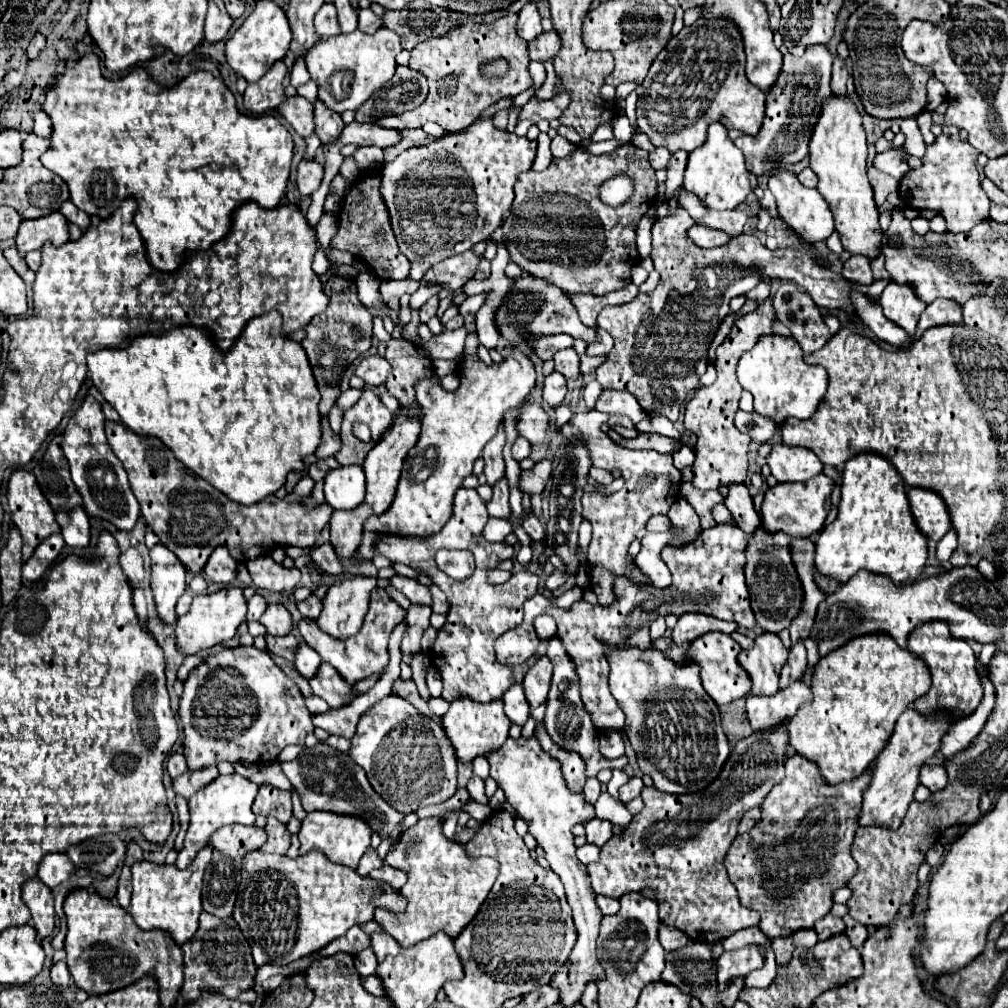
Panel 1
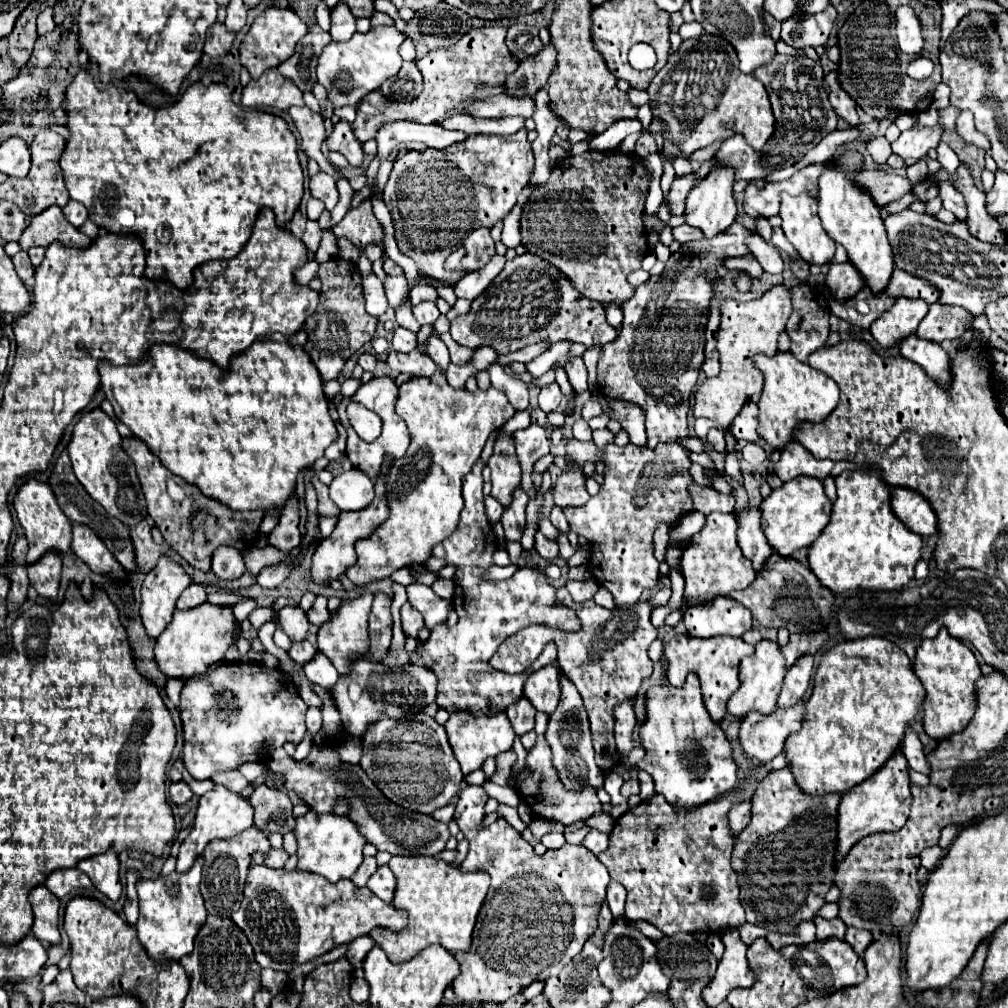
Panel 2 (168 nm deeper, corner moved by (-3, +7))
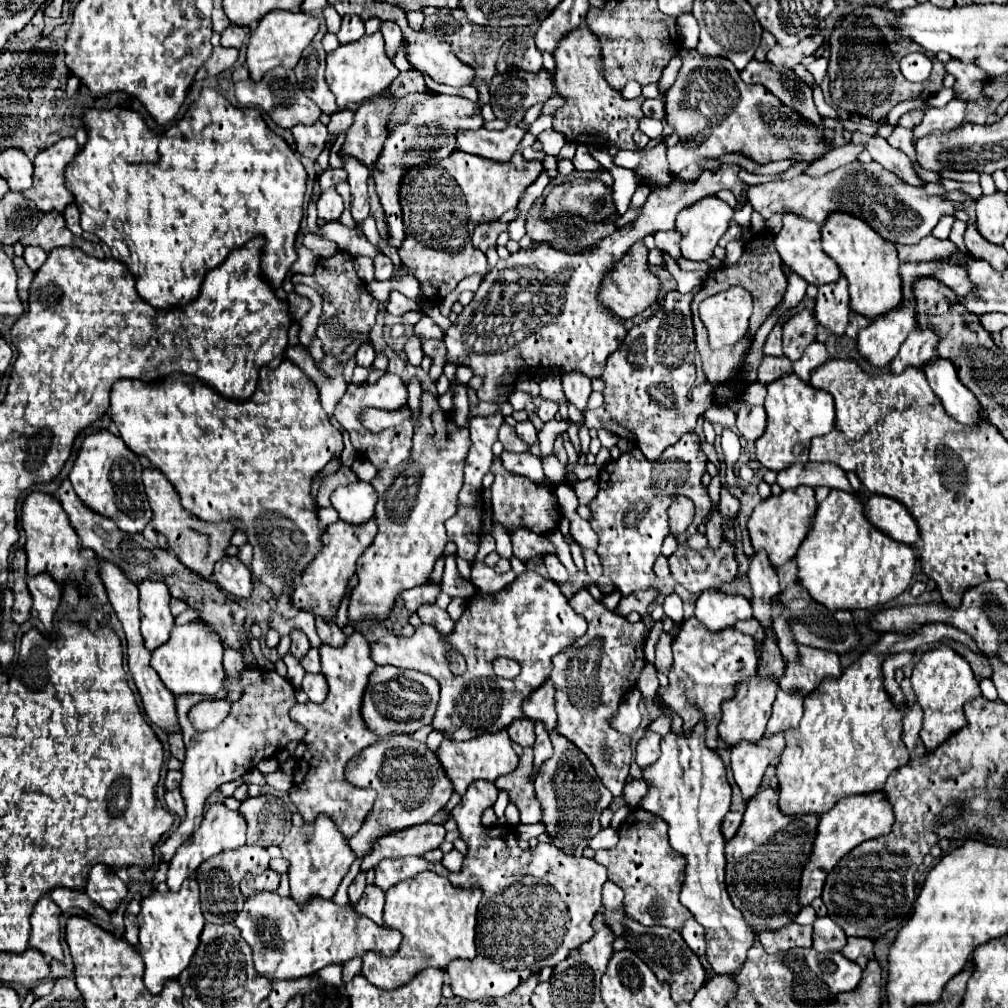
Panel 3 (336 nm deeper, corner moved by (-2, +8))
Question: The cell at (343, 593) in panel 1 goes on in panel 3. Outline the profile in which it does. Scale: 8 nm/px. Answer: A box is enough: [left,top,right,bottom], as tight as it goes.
[288,633,380,839]

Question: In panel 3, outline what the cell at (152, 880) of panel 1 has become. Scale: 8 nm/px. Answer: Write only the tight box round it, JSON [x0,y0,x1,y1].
[138,879,204,995]

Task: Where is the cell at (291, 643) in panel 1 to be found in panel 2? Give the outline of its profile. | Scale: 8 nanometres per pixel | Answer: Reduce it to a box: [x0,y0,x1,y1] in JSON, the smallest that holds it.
[289,640,315,664]

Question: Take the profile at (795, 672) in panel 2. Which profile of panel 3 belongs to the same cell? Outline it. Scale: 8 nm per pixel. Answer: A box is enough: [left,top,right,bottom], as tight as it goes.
[764,691,802,737]

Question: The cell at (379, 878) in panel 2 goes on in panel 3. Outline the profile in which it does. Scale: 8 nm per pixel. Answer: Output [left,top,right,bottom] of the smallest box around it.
[354,885,384,925]

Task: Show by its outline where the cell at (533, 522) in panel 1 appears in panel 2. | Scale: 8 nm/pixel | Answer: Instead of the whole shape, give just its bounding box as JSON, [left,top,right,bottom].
[535,532,559,560]

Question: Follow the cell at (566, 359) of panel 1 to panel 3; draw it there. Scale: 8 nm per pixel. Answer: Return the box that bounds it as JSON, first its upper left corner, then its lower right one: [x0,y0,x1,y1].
[562,373,592,411]

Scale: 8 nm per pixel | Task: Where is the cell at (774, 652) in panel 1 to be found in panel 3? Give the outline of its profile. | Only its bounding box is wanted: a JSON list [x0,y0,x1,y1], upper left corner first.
[718,675,778,747]

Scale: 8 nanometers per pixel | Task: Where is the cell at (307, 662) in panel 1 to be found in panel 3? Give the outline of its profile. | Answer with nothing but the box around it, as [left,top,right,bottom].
[302,673,328,703]

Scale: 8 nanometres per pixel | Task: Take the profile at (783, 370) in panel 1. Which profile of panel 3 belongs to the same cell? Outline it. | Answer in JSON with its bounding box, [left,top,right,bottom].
[756,373,836,473]

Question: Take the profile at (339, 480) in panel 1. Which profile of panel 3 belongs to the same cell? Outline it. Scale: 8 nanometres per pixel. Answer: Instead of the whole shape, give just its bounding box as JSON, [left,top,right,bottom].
[332,481,376,525]

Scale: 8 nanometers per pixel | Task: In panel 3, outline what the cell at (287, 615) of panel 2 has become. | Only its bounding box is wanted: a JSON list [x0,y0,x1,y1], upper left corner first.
[290,631,310,661]

